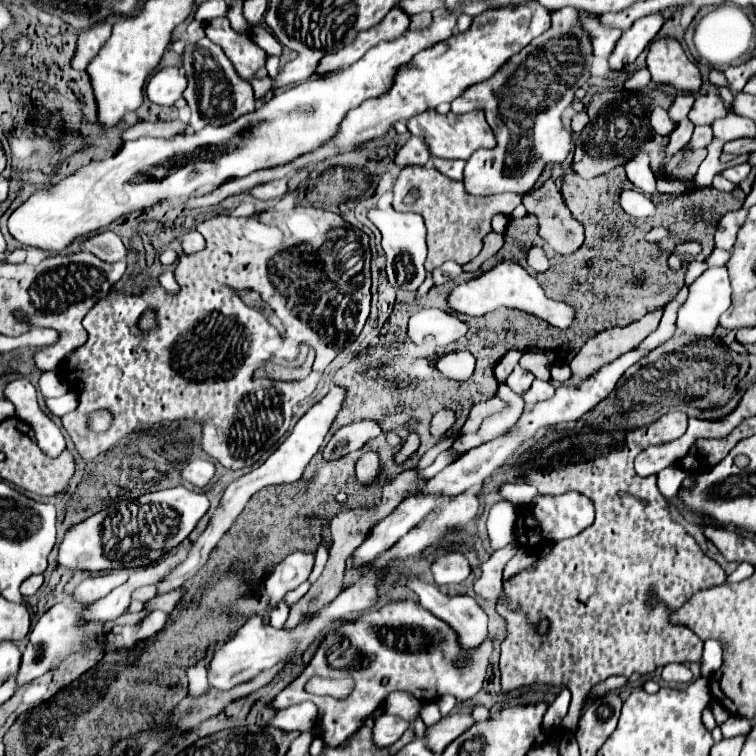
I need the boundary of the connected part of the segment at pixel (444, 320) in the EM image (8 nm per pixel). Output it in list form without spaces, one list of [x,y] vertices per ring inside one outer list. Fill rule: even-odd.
[[[420,309],[408,323],[408,335],[416,345],[422,345],[426,337],[432,337],[436,345],[446,347],[464,337],[466,331],[468,325],[462,319],[442,309]]]

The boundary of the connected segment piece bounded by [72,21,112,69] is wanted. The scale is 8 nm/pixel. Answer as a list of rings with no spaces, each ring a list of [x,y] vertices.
[[[100,21],[80,33],[78,49],[72,59],[74,69],[86,69],[88,63],[98,55],[98,51],[104,47],[104,43],[110,37],[110,25],[112,25],[110,21]]]

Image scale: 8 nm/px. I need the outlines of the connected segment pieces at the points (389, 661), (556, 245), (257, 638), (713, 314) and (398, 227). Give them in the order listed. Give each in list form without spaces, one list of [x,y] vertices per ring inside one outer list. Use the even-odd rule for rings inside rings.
[[[402,599],[402,601],[392,601],[376,611],[368,611],[360,615],[358,619],[340,625],[336,631],[328,633],[316,653],[312,655],[310,663],[300,671],[300,675],[286,687],[282,689],[272,701],[272,709],[284,709],[296,703],[311,701],[318,707],[316,717],[316,729],[318,737],[328,745],[328,747],[338,747],[344,739],[348,739],[356,729],[362,727],[362,723],[376,711],[376,715],[382,713],[378,709],[386,697],[392,691],[406,691],[418,697],[422,703],[430,703],[446,693],[454,695],[460,703],[472,699],[486,677],[488,669],[488,657],[492,653],[492,641],[486,639],[472,655],[472,663],[466,669],[456,669],[452,665],[452,659],[458,655],[458,643],[456,643],[456,633],[430,615],[426,609],[422,609],[416,601],[412,599]],[[344,671],[350,671],[354,677],[354,691],[346,701],[339,701],[330,696],[316,696],[304,691],[304,683],[312,675],[322,675],[322,677],[336,677]],[[382,677],[388,677],[388,685],[382,685]]]
[[[547,180],[540,188],[522,197],[528,213],[534,213],[540,223],[540,237],[556,253],[574,253],[584,241],[584,227],[578,223],[556,187],[554,180]]]
[[[260,615],[250,617],[238,629],[238,635],[234,635],[228,643],[224,643],[222,647],[218,647],[214,651],[214,657],[208,665],[208,687],[228,691],[244,681],[250,681],[260,671],[270,669],[284,659],[290,661],[290,659],[302,655],[310,645],[314,645],[316,639],[318,639],[318,635],[308,631],[308,623],[302,623],[300,627],[296,627],[292,631],[284,631],[284,629],[274,629],[272,625],[266,625]]]
[[[712,267],[702,273],[692,285],[686,303],[678,311],[678,331],[694,335],[694,337],[712,337],[714,329],[718,327],[720,315],[730,307],[730,281],[726,267]]]
[[[392,207],[388,209],[370,209],[368,219],[378,227],[382,235],[382,249],[386,255],[386,273],[392,287],[416,291],[426,277],[424,259],[426,259],[426,227],[420,215],[416,213],[400,213]]]

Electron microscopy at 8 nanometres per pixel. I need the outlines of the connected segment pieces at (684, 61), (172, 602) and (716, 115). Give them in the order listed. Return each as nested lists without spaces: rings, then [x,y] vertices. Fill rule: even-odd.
[[[674,37],[654,39],[646,57],[646,67],[656,85],[668,83],[678,91],[694,93],[700,89],[702,79],[694,61],[690,61]]]
[[[176,589],[176,591],[172,591],[172,593],[168,593],[168,595],[158,595],[158,597],[154,597],[154,599],[150,599],[148,603],[146,603],[146,607],[150,607],[150,609],[160,609],[160,611],[172,611],[176,605],[178,605],[178,601],[182,599],[182,589]]]
[[[708,91],[706,95],[696,97],[694,107],[692,107],[690,113],[688,113],[688,119],[690,119],[694,125],[710,125],[714,119],[720,119],[720,117],[724,117],[724,115],[726,115],[726,105],[724,105],[724,101],[720,99],[718,93]]]

